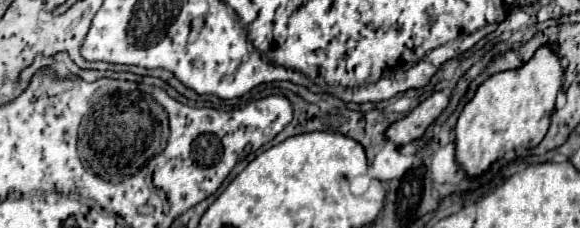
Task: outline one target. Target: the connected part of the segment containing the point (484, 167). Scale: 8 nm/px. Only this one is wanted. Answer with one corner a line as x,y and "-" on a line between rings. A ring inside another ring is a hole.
543,45
523,67
493,75
477,89
455,125
455,161
467,177
481,177
507,151
531,149
541,143
549,129
561,77
559,57

